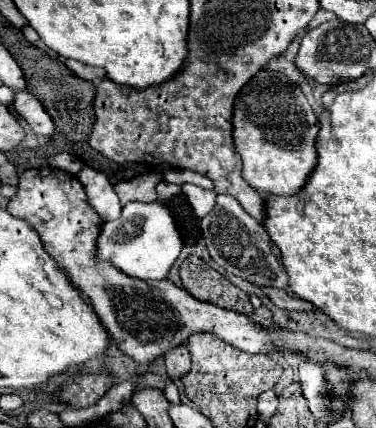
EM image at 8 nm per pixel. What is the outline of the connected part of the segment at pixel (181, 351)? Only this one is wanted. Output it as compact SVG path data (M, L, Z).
M178 345L166 351L164 359L166 359L166 369L168 369L170 379L180 379L190 369L190 353L184 345Z

